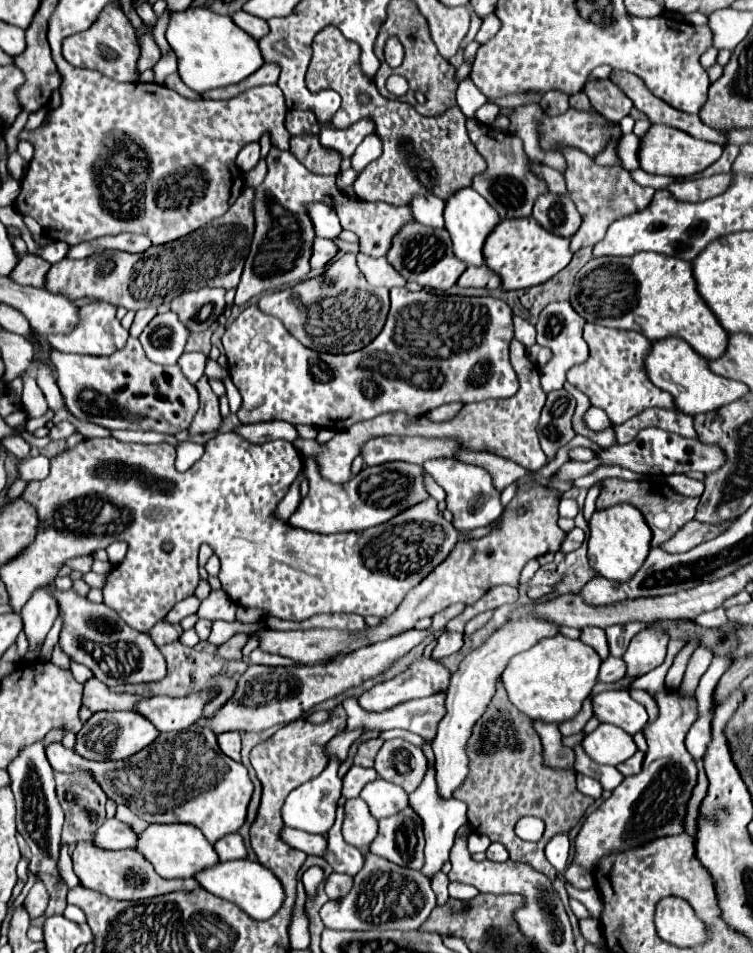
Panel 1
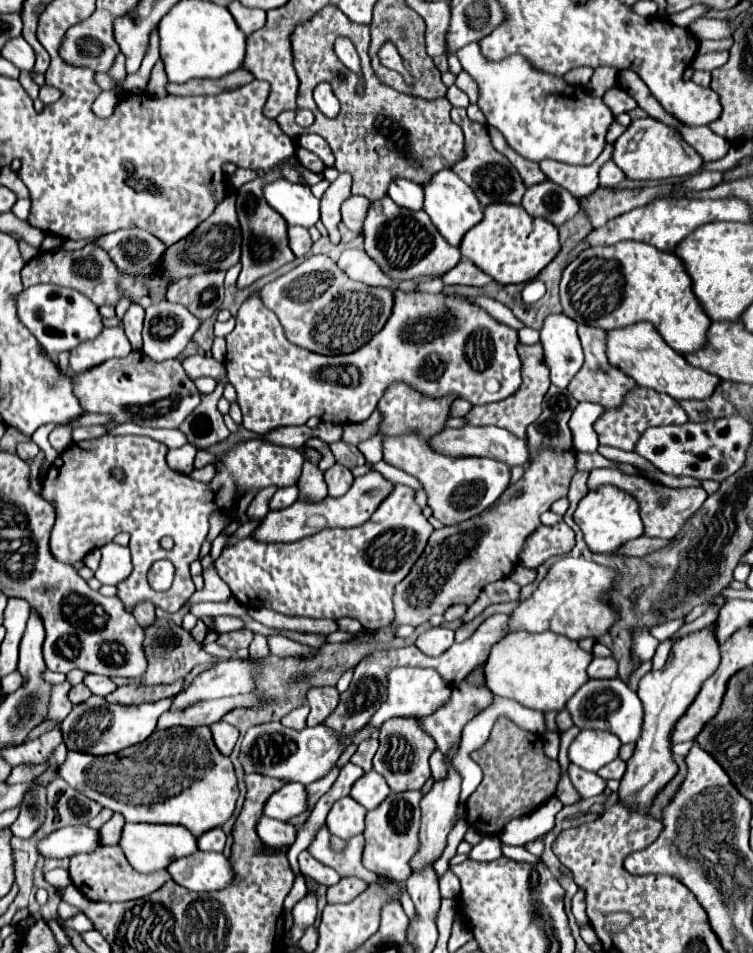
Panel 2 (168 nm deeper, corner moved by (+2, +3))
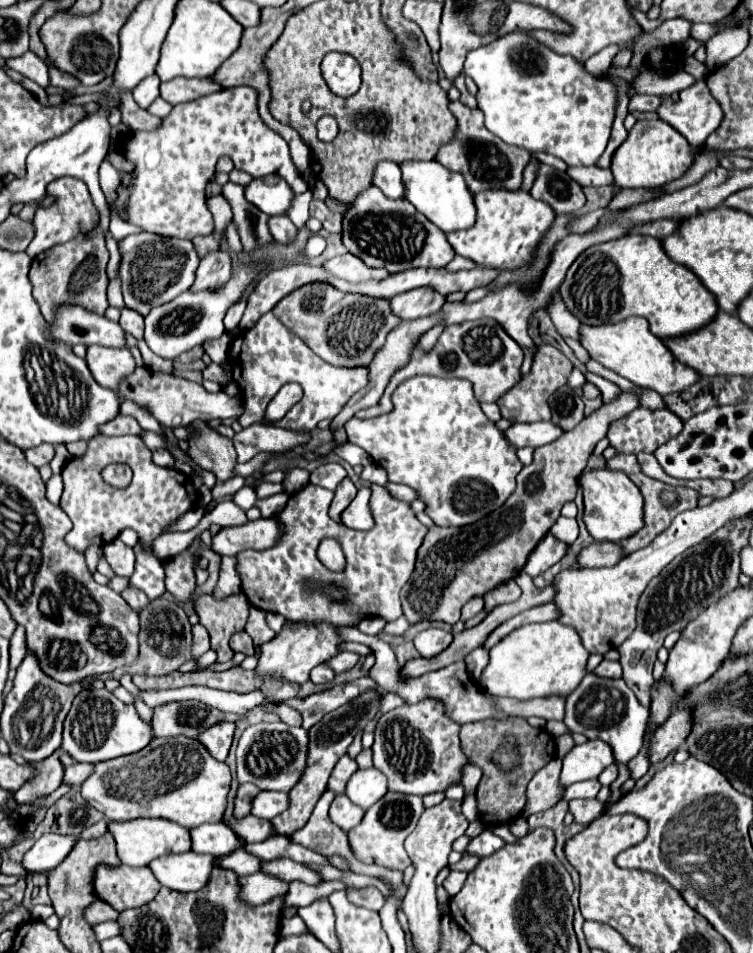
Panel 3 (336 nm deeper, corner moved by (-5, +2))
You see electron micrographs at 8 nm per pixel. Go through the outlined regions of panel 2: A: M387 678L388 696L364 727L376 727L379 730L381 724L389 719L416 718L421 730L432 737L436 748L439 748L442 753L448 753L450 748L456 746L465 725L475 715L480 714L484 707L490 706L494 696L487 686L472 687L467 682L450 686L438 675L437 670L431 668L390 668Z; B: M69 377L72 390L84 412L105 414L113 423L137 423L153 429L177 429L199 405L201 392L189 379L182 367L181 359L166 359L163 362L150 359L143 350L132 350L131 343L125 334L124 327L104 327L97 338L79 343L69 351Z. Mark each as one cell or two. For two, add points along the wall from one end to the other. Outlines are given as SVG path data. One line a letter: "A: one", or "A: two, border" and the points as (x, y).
A: two, border (452, 686), (447, 700), (442, 705), (431, 713), (417, 719)
B: two, border (131, 349), (124, 356), (108, 358), (88, 369), (70, 371)

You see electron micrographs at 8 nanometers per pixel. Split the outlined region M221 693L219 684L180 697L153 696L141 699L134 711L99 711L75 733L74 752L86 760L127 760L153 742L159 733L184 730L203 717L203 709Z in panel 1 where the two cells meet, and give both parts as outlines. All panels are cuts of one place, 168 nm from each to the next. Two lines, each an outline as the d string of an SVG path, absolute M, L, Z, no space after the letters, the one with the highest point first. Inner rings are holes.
M219 684L180 697L153 696L141 699L136 711L155 725L159 733L184 730L203 717L203 709L221 693Z
M99 711L93 713L81 730L75 733L74 752L86 760L127 760L129 756L143 750L157 736L159 730L139 711Z

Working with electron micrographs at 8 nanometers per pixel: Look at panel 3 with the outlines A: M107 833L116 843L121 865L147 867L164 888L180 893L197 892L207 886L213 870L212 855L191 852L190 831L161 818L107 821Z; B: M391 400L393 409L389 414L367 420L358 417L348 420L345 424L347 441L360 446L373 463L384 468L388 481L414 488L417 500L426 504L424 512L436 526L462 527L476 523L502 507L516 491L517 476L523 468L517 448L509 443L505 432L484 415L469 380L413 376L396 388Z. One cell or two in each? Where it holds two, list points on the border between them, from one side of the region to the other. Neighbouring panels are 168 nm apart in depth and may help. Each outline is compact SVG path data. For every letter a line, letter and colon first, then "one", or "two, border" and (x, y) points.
A: two, border (190, 851), (163, 853), (158, 855), (147, 867)
B: one

